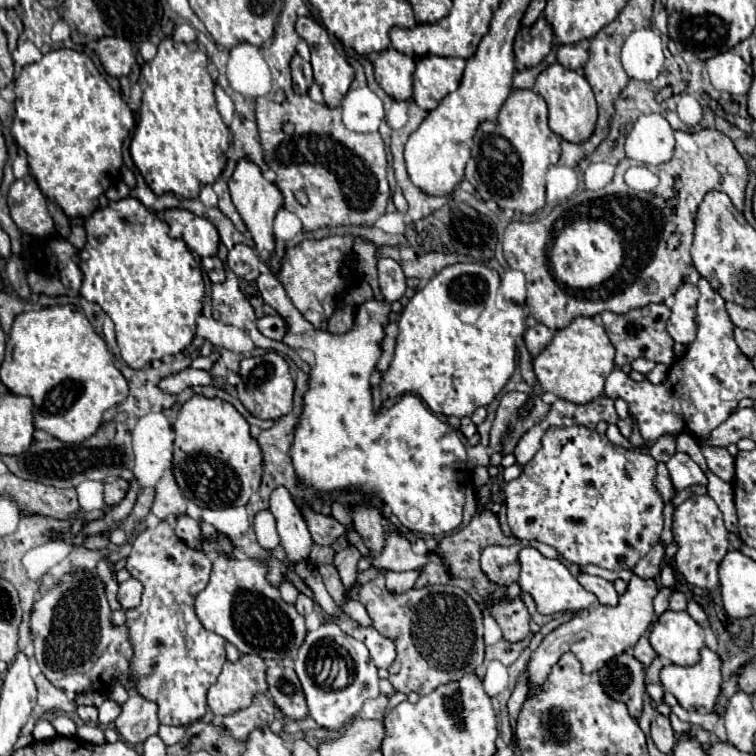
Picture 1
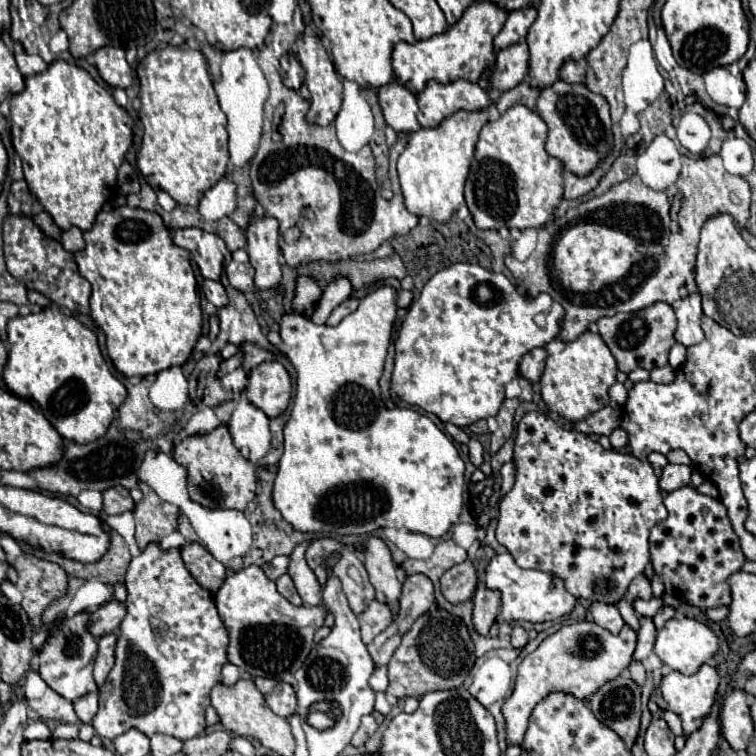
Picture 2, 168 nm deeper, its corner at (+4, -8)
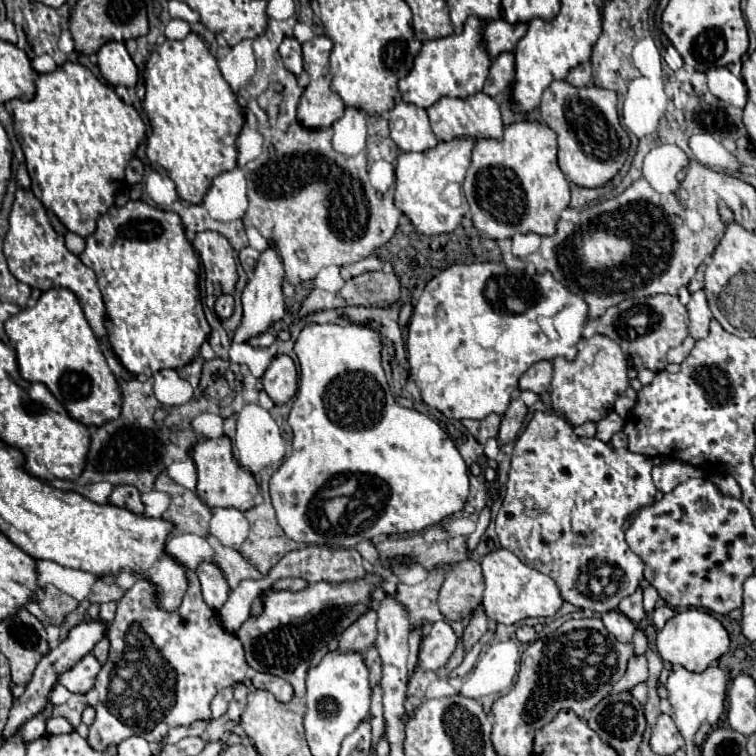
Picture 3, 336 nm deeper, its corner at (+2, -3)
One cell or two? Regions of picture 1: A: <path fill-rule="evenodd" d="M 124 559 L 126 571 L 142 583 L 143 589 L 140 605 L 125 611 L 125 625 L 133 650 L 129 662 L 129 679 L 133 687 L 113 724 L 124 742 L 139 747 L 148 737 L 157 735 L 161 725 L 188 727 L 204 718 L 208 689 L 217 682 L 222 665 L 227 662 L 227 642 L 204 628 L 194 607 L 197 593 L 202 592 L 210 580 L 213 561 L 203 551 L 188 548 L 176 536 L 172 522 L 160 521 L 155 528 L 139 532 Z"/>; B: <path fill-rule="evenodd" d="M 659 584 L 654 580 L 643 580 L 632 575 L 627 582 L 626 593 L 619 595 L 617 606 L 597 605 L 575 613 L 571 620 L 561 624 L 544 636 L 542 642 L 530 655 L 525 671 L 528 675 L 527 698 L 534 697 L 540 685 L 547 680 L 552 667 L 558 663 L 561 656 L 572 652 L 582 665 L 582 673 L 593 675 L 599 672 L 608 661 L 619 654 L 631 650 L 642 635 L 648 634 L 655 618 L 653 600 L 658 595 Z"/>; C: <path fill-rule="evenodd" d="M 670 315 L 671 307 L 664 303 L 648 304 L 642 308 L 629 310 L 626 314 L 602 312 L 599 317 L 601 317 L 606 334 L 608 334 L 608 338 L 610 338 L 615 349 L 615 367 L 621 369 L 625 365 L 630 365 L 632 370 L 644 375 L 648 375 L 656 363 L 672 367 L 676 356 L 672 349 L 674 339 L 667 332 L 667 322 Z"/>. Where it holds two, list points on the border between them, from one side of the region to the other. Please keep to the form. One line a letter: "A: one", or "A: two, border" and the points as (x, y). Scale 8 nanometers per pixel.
A: two, border (131, 691), (135, 691), (150, 699), (156, 705), (156, 716), (160, 725)
B: one
C: two, border (655, 363), (651, 359), (638, 356), (628, 364)

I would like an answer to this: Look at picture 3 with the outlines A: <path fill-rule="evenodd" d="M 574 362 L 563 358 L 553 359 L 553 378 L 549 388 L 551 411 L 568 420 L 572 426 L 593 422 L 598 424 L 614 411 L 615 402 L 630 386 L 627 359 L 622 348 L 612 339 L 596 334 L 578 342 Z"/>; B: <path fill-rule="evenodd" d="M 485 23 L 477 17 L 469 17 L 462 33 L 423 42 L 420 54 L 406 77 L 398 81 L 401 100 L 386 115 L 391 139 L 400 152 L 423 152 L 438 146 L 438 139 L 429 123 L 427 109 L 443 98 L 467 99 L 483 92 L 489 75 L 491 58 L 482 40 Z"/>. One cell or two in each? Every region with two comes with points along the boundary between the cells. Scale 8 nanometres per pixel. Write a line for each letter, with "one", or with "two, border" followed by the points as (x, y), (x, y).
A: one
B: two, border (401, 100), (414, 105), (426, 110)

